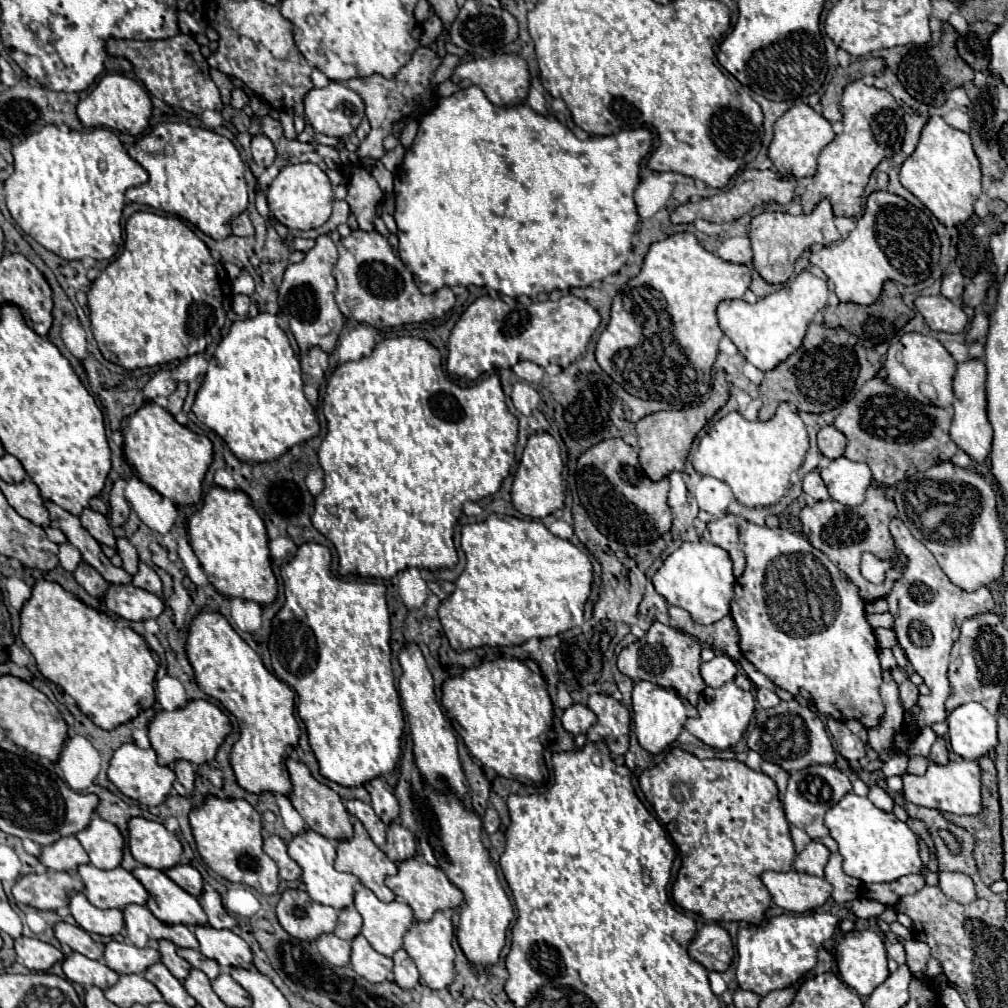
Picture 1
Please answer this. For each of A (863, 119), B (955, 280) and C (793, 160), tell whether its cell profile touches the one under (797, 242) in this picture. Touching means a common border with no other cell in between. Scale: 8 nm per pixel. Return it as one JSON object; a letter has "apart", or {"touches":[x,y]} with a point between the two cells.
{"A":{"touches":[829,203]},"B":"apart","C":"apart"}

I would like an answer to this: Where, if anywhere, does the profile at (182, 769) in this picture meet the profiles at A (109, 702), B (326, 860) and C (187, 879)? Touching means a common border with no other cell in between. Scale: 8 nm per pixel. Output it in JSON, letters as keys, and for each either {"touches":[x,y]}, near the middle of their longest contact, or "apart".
{"A":"apart","B":"apart","C":"apart"}

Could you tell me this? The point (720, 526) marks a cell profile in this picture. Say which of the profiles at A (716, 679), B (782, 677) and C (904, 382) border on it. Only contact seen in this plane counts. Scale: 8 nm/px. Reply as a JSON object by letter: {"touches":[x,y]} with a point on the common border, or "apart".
{"A":"apart","B":{"touches":[745,559]},"C":"apart"}

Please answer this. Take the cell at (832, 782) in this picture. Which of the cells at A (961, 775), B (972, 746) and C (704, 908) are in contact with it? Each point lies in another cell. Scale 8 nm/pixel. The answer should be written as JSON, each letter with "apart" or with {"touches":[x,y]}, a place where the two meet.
{"A":"apart","B":"apart","C":{"touches":[785,813]}}

